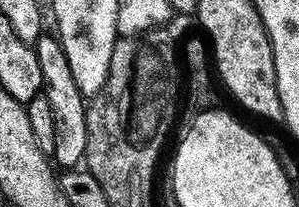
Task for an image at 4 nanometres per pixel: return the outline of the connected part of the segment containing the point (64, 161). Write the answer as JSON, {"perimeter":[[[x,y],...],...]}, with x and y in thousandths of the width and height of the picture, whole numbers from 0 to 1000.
{"perimeter":[[[151,159],[114,213],[127,314],[140,314],[147,430],[140,454],[167,488],[167,527],[181,546],[181,700],[177,773],[191,802],[227,816],[258,802],[274,773],[291,700],[288,623],[288,469],[261,430],[247,391],[247,353],[234,353],[234,295],[221,295],[221,237],[207,237],[197,184],[184,164]]]}

